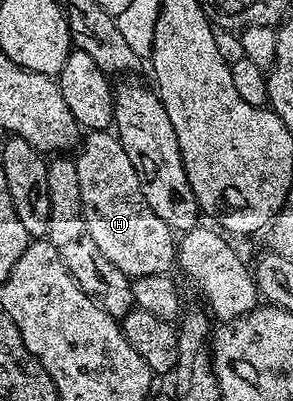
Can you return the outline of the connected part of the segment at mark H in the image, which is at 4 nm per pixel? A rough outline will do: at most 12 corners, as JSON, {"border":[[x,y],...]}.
{"border":[[111,131],[75,153],[94,246],[129,278],[171,273],[174,233]]}

